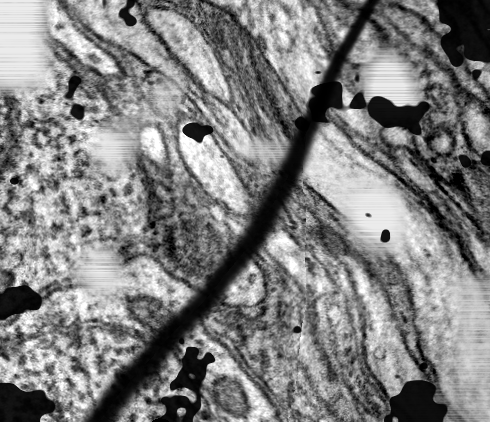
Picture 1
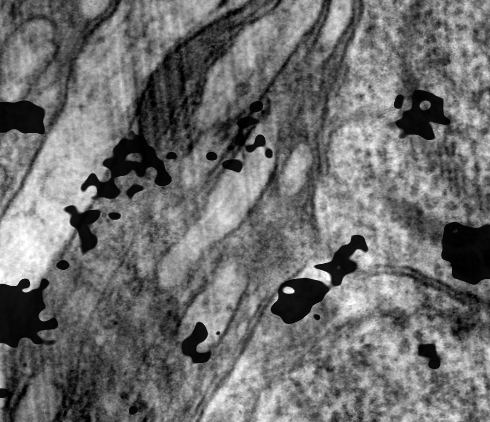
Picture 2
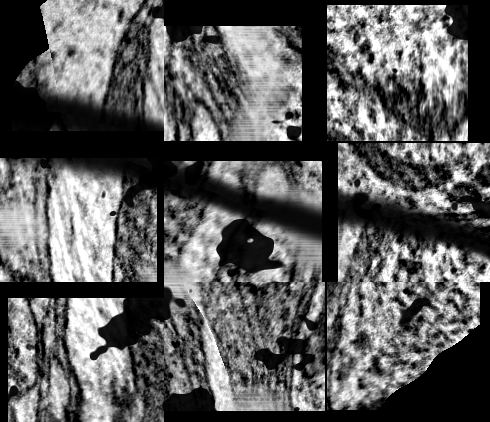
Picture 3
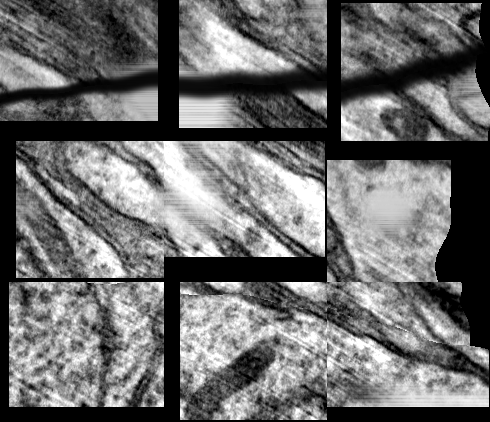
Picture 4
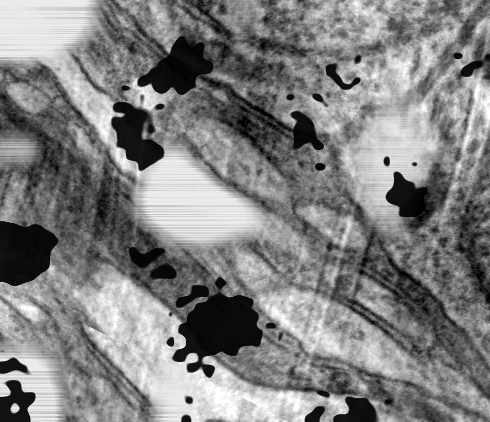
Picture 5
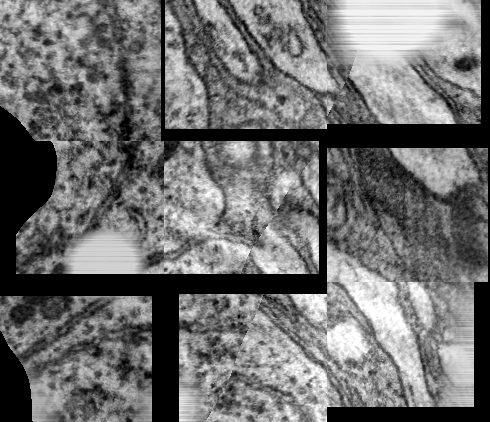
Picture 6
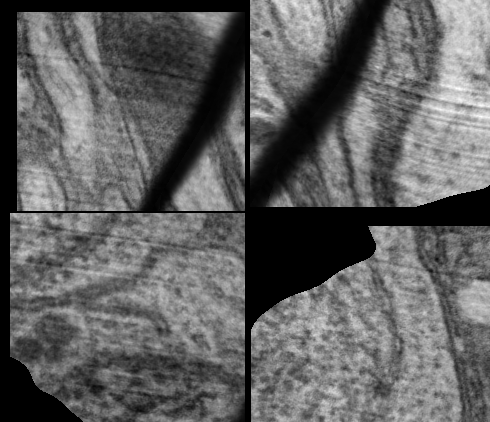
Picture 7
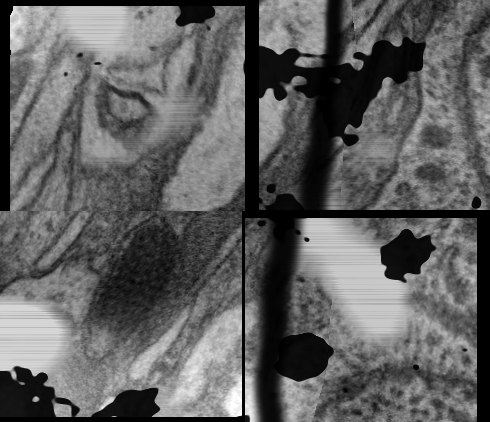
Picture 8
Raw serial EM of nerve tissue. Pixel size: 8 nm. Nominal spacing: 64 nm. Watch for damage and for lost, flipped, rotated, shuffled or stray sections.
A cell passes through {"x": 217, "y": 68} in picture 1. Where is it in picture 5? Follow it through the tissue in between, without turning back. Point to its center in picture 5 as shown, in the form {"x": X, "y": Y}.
{"x": 331, "y": 329}

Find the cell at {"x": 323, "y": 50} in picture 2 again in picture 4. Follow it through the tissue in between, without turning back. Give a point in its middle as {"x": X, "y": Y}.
{"x": 402, "y": 338}

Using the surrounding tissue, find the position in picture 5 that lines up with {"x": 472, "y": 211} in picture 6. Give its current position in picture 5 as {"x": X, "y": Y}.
{"x": 79, "y": 265}

